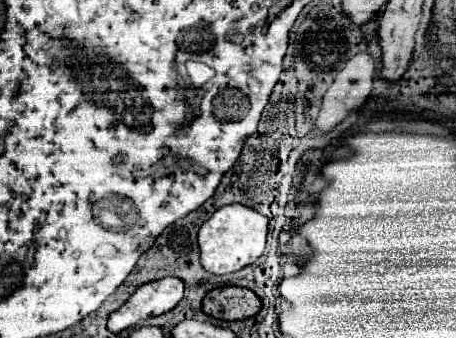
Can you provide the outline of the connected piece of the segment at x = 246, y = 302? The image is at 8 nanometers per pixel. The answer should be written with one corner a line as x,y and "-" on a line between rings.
221,286
205,294
203,312
221,320
247,320
261,310
261,298
239,286

